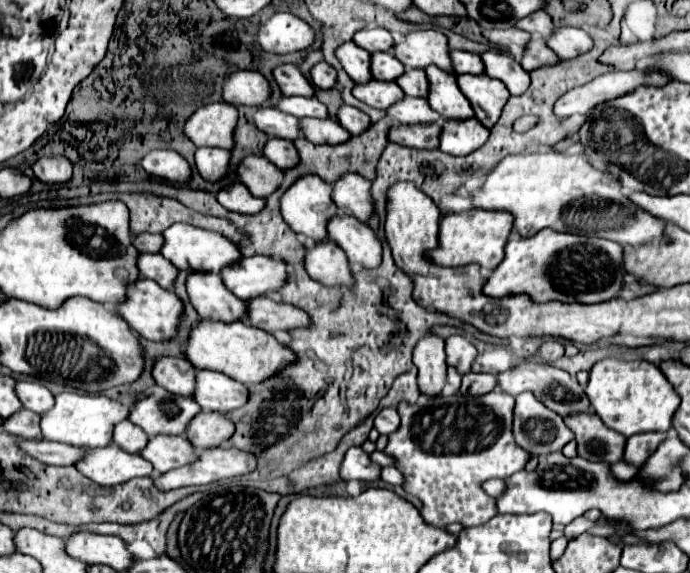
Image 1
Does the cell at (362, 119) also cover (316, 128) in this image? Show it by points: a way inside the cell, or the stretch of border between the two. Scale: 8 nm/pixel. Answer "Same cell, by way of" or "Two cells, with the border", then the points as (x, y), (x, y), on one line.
Two cells, with the border (336, 117), (338, 123), (340, 123), (340, 125), (342, 125), (344, 129), (347, 129), (351, 133), (351, 136)

